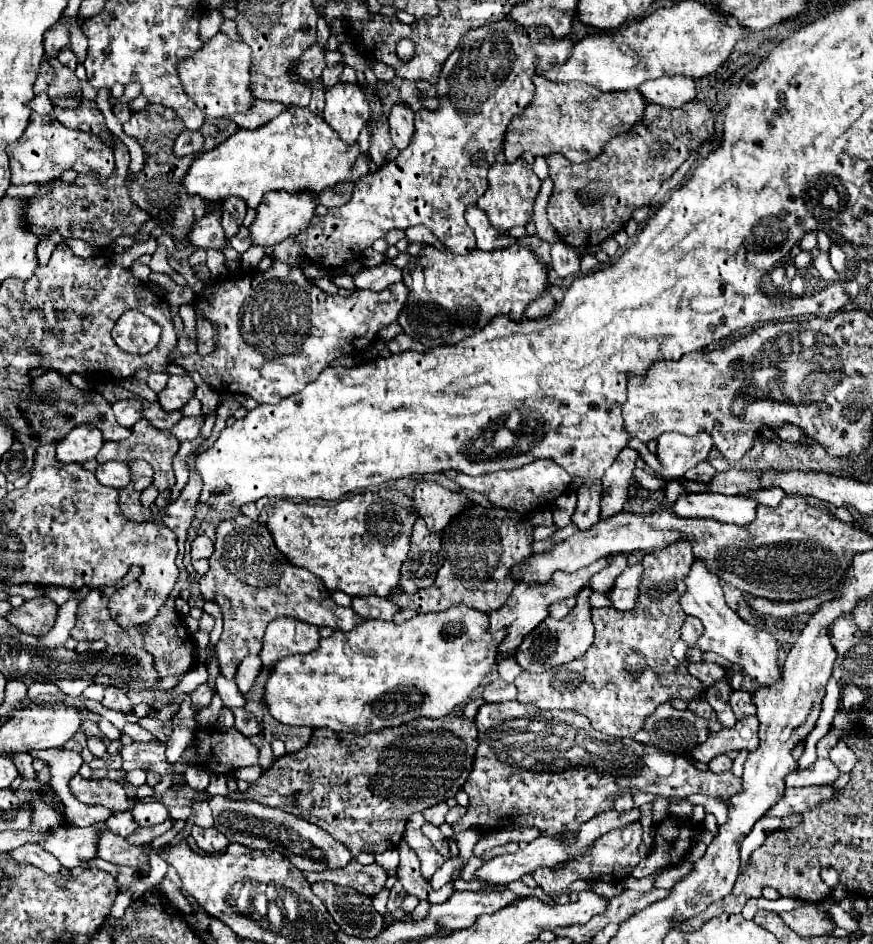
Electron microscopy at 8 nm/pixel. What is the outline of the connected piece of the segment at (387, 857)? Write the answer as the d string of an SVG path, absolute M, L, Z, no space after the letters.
M391 848L387 852L375 854L375 862L379 866L385 866L385 870L389 870L389 868L395 868L399 864L399 854L395 848Z

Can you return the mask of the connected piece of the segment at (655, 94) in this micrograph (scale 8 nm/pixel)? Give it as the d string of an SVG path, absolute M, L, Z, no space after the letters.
M663 76L657 80L647 80L641 84L641 94L647 102L665 108L679 108L691 102L697 94L697 84L687 76Z

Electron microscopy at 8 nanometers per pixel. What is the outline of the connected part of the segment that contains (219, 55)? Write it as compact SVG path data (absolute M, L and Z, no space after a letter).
M219 32L209 42L205 42L201 50L193 52L193 56L181 60L177 74L183 82L185 92L193 98L203 114L223 118L239 112L249 112L253 104L253 96L249 92L249 64L251 48L245 42L235 42Z

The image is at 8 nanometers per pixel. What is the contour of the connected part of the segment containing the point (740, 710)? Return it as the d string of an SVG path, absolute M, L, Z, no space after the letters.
M733 690L729 696L729 704L731 704L737 720L756 714L756 706L751 702L751 692Z

